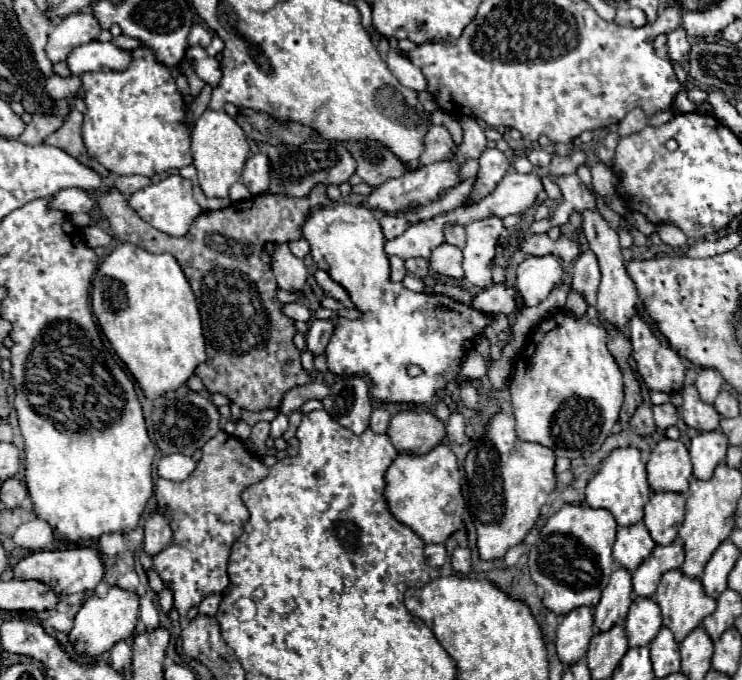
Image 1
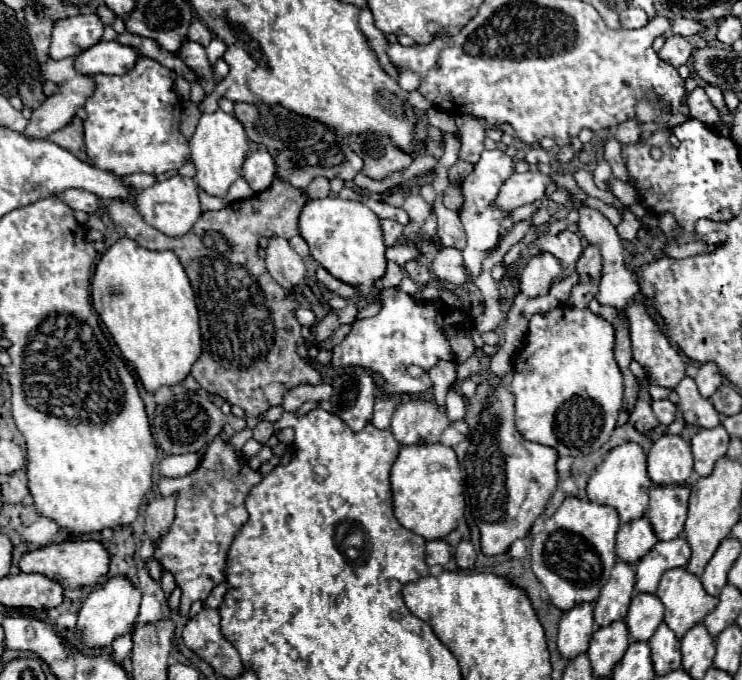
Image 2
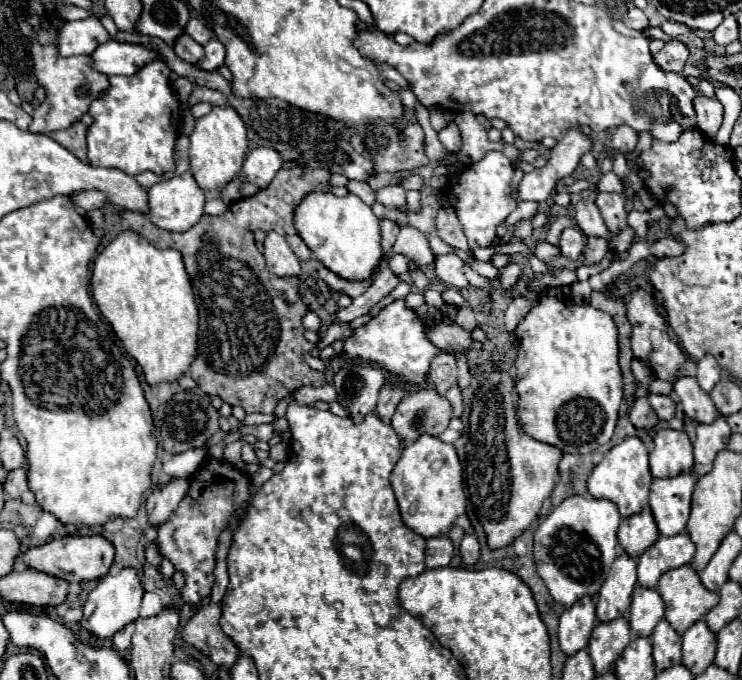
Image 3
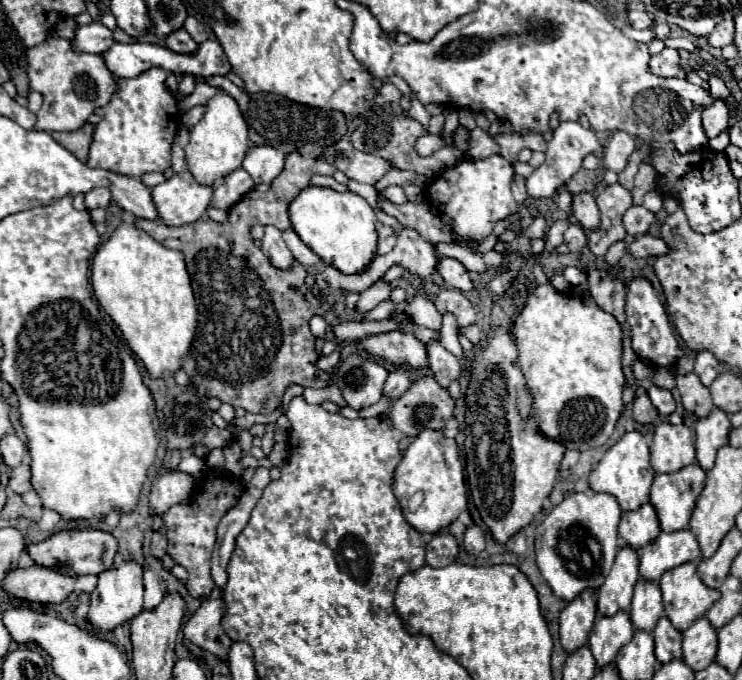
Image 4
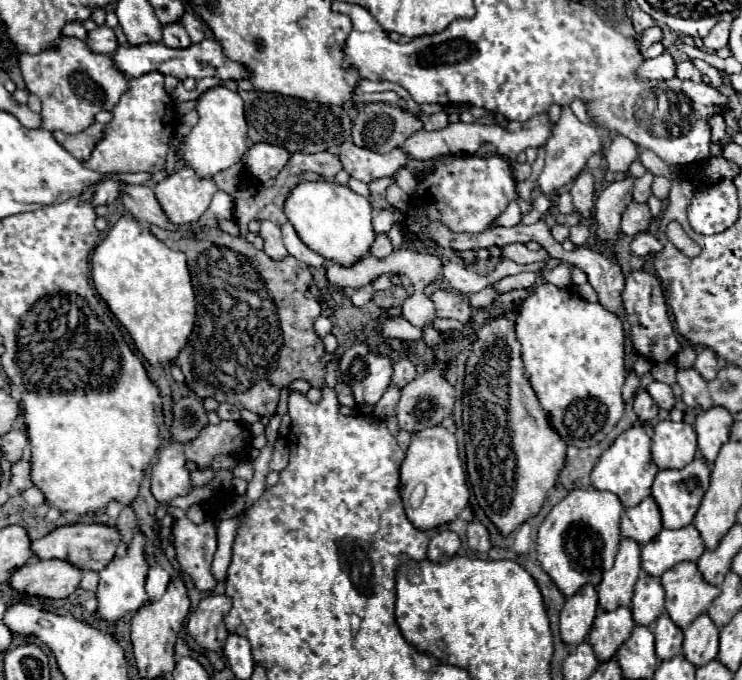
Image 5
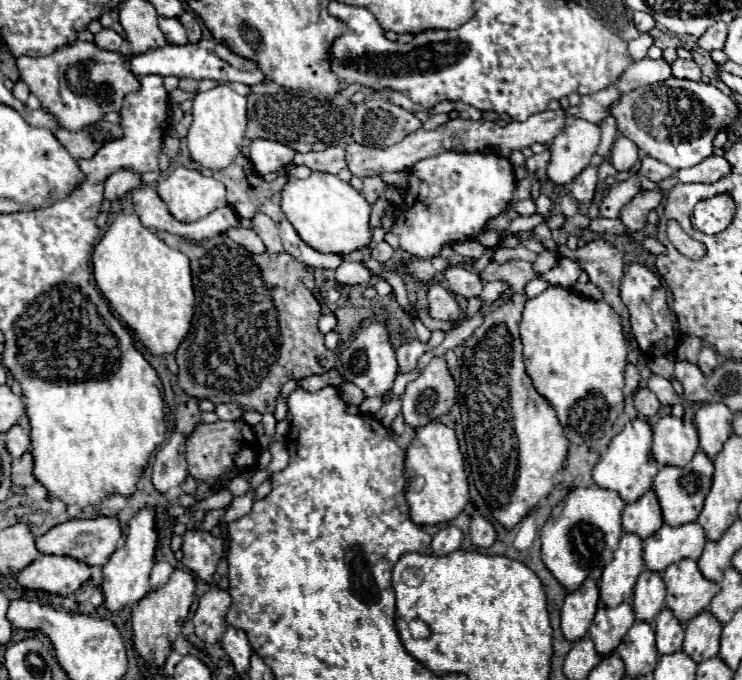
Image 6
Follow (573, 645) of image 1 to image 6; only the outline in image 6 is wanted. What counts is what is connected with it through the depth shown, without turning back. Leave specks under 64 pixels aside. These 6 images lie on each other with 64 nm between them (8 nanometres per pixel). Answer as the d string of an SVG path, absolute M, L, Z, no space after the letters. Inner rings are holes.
M588 578L576 592L570 592L564 600L564 606L562 606L562 634L564 634L564 638L568 642L582 640L588 634L588 628L592 624L596 610L598 610L598 586L596 586L596 580Z

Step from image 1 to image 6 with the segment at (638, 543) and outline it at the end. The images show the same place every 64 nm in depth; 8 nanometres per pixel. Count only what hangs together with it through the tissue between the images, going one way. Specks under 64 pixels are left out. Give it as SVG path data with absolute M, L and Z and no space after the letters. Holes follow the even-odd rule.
M648 490L638 502L626 504L626 508L622 512L624 532L636 534L642 540L652 536L652 532L656 532L662 524L664 524L662 510L660 510L660 504L652 490Z

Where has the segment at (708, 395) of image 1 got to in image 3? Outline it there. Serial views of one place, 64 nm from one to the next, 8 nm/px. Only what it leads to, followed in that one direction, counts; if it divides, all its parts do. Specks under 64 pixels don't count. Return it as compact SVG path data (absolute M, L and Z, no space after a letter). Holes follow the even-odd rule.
M704 356L702 360L698 360L696 380L698 380L700 388L710 394L710 390L720 382L720 372L722 372L720 364L716 362L714 356Z

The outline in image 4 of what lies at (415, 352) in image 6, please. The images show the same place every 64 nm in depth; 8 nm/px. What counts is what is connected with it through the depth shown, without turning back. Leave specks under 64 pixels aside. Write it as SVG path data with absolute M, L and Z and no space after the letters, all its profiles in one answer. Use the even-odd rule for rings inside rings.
M406 368L392 370L390 376L388 376L388 380L386 380L386 384L384 384L384 394L388 398L392 398L392 402L396 402L408 390L410 380L412 380L410 370L406 370Z

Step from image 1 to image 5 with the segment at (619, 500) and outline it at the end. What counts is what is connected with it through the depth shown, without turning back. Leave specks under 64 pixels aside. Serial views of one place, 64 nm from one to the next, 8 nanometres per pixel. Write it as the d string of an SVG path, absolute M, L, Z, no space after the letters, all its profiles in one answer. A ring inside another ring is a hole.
M632 426L622 432L614 444L600 456L598 464L590 474L590 482L596 490L608 490L620 498L624 508L632 508L640 504L646 496L650 496L650 486L658 468L650 460L650 436L642 426Z

